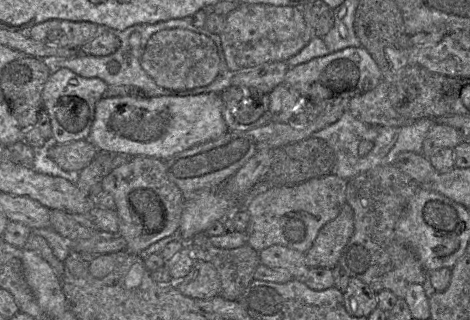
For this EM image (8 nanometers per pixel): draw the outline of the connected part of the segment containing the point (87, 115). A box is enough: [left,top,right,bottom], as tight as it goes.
[42,68,108,144]

